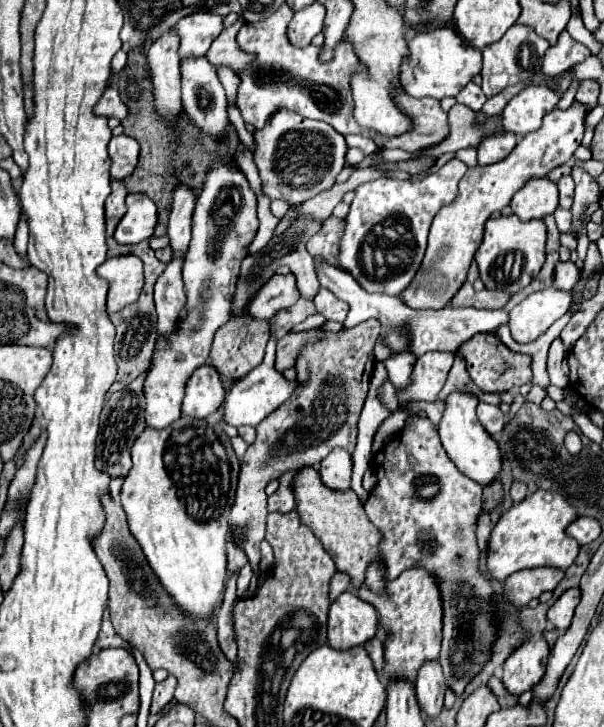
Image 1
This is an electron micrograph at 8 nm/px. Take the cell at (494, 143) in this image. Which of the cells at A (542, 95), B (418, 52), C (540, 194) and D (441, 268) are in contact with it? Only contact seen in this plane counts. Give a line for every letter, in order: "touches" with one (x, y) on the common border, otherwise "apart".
A: touches (513, 134)
B: apart
C: apart
D: touches (502, 159)

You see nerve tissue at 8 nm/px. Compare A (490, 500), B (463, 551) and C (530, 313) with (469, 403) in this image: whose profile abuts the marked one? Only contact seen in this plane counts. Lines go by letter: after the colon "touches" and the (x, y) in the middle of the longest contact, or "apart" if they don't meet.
A: touches (489, 482)
B: touches (454, 462)
C: apart

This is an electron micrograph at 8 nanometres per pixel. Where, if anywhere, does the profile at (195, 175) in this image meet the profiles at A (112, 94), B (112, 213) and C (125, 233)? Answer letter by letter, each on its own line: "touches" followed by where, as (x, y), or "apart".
A: touches (122, 99)
B: touches (126, 186)
C: touches (154, 204)

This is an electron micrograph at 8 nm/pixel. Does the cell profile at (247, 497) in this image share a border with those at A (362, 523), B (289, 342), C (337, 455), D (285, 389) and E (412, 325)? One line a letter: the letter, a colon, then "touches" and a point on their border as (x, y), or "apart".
A: touches (306, 465)
B: touches (306, 345)
C: touches (335, 448)
D: touches (283, 402)
E: touches (366, 320)

